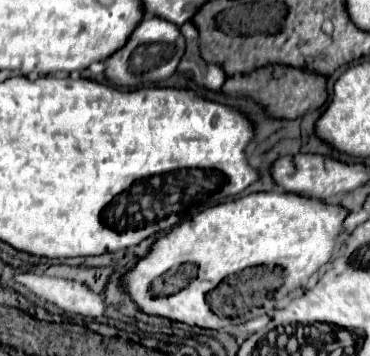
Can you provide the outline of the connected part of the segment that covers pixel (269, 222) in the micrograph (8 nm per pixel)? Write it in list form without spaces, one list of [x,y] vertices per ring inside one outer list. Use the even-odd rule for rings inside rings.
[[[258,192],[258,194],[248,194],[242,196],[238,200],[230,200],[230,202],[222,202],[216,206],[210,206],[202,212],[198,212],[192,220],[180,222],[178,226],[174,226],[168,234],[160,236],[150,250],[146,252],[146,256],[142,256],[122,278],[122,290],[130,296],[130,300],[140,308],[140,312],[146,312],[148,316],[162,316],[174,322],[182,322],[188,326],[198,326],[198,328],[210,328],[210,330],[218,330],[224,328],[228,322],[224,322],[224,318],[218,318],[216,314],[210,312],[208,302],[204,300],[204,294],[214,290],[226,276],[236,274],[248,266],[280,266],[282,270],[286,270],[286,292],[290,292],[296,286],[306,286],[308,278],[318,272],[320,266],[328,264],[334,256],[336,250],[336,242],[334,238],[342,232],[342,222],[348,216],[348,212],[342,206],[326,206],[318,200],[306,198],[306,196],[296,196],[296,194],[284,194],[284,192]],[[180,264],[194,264],[198,268],[198,274],[194,280],[188,282],[186,288],[182,288],[176,294],[170,296],[162,296],[156,298],[152,296],[152,282],[156,278],[160,278],[164,272],[168,272],[172,266],[180,266]]]

